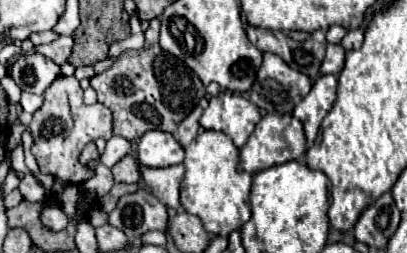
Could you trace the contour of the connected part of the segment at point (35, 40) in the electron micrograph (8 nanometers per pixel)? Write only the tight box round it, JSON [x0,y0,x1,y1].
[30,30,58,46]

